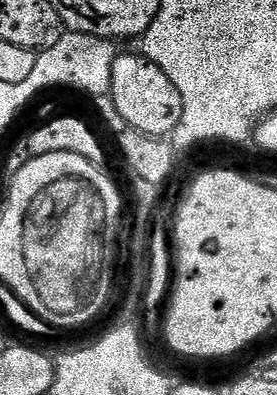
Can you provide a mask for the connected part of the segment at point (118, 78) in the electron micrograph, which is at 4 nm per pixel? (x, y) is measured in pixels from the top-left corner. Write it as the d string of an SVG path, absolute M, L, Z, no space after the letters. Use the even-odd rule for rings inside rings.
M122 52L118 56L109 93L123 119L147 136L168 138L179 127L179 119L183 119L183 99L179 99L175 83L171 83L171 79L167 79L167 75L163 75L163 71L140 52Z

